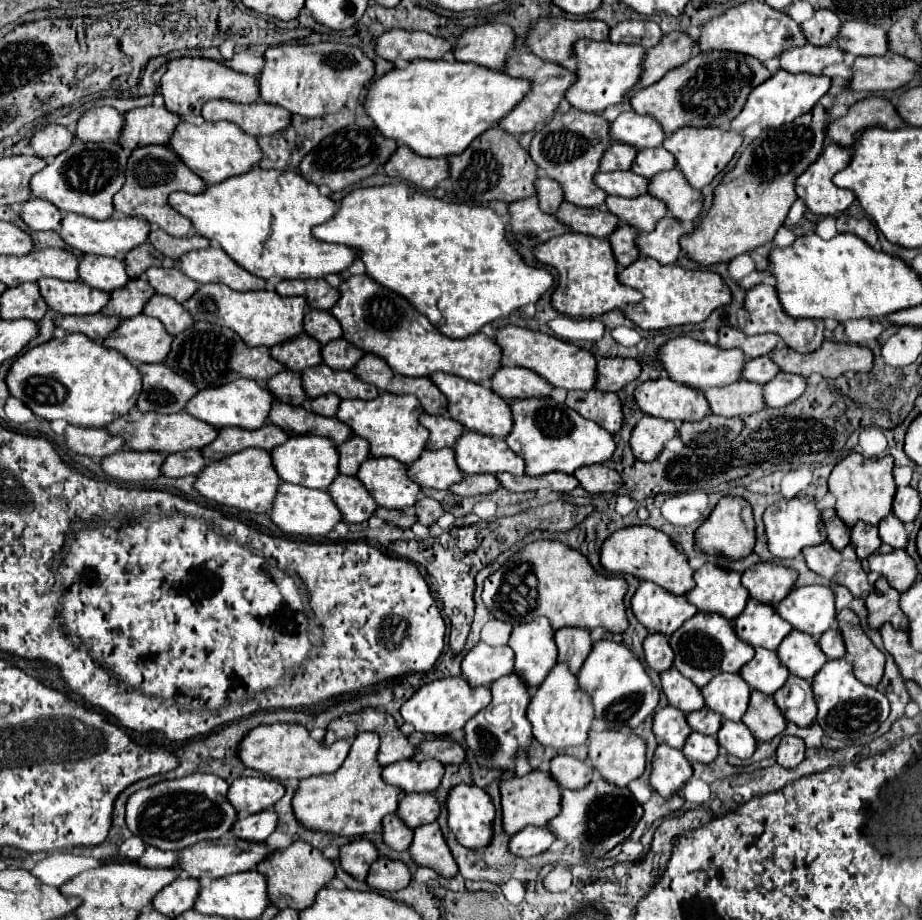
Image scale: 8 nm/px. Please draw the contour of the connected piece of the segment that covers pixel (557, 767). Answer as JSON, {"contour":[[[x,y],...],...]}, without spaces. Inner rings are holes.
{"contour":[[[556,755],[550,761],[550,773],[562,789],[580,789],[592,781],[596,771],[588,765],[588,761],[580,761],[570,755]]]}

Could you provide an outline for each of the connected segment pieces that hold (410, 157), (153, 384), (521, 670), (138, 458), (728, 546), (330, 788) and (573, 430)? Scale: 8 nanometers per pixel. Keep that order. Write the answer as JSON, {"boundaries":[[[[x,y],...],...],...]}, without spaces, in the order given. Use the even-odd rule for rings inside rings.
{"boundaries":[[[[398,145],[394,155],[386,161],[384,171],[390,177],[406,179],[420,189],[432,189],[436,187],[436,183],[448,177],[448,161],[444,157],[416,157],[416,153],[412,153],[406,145]]],[[[146,363],[140,365],[138,371],[142,375],[142,393],[136,409],[142,413],[180,413],[186,401],[198,391],[164,363]]],[[[546,617],[516,625],[508,645],[516,655],[514,673],[520,675],[530,689],[538,687],[548,671],[556,665],[558,649],[554,629]]],[[[120,449],[100,461],[106,475],[120,481],[148,481],[160,475],[164,455],[162,453],[134,453]]],[[[726,495],[718,501],[712,509],[708,519],[696,531],[696,547],[708,555],[722,555],[728,559],[744,559],[752,553],[756,545],[756,531],[754,531],[754,513],[752,505],[742,497]]],[[[374,731],[358,733],[352,747],[350,747],[346,761],[342,763],[342,767],[338,771],[334,771],[330,775],[316,775],[316,777],[302,779],[296,789],[296,795],[292,799],[292,809],[294,809],[294,815],[298,817],[298,821],[302,821],[302,825],[308,829],[328,831],[328,833],[336,833],[336,835],[344,835],[344,837],[358,837],[358,835],[380,831],[382,819],[388,813],[396,813],[400,791],[396,787],[384,783],[384,779],[380,777],[382,765],[376,759],[378,747],[380,747],[378,733],[374,733]]],[[[552,397],[514,399],[510,401],[510,409],[514,425],[506,437],[506,443],[514,453],[518,453],[524,459],[524,473],[530,477],[538,477],[552,471],[574,473],[580,467],[608,461],[616,449],[614,437],[610,433],[606,433],[594,421],[580,417],[564,403],[556,403]]]]}

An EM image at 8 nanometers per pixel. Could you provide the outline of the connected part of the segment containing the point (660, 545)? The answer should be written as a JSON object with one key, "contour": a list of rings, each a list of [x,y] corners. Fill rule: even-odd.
{"contour":[[[648,525],[624,527],[624,529],[616,531],[614,535],[610,535],[602,545],[600,561],[602,561],[604,569],[610,573],[634,575],[638,579],[652,581],[674,595],[686,595],[690,589],[694,589],[694,579],[692,579],[694,571],[688,565],[686,555],[676,549],[674,541],[666,533],[662,533],[654,527],[648,527]]]}

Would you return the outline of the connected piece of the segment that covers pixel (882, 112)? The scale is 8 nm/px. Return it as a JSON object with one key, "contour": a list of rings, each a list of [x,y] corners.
{"contour":[[[866,97],[862,101],[856,101],[848,113],[840,119],[834,119],[826,127],[826,137],[842,147],[850,147],[850,141],[854,141],[864,129],[868,127],[882,127],[882,129],[900,129],[906,125],[894,105],[884,97]]]}

